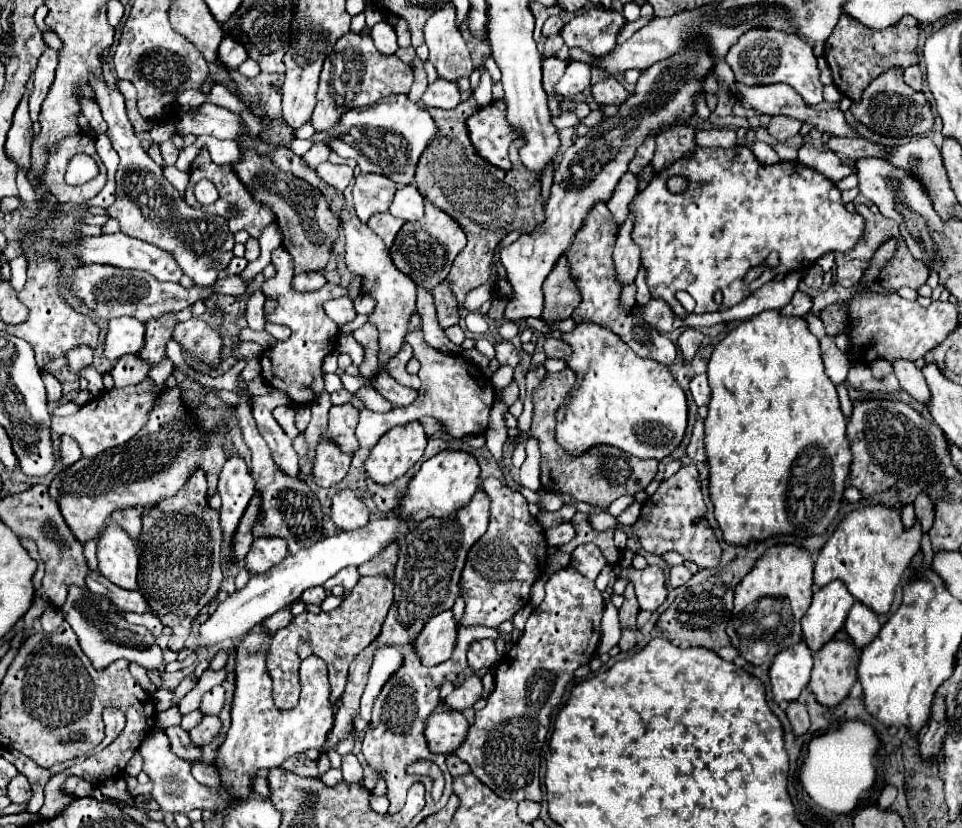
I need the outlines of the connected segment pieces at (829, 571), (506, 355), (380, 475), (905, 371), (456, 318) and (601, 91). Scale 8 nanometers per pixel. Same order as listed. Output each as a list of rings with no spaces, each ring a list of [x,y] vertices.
[[[884,506],[858,508],[842,520],[820,550],[814,562],[814,588],[824,588],[832,580],[840,580],[858,602],[868,606],[878,616],[886,614],[904,570],[908,568],[912,556],[920,550],[920,536],[922,532],[918,522],[914,528],[904,530],[898,510]]]
[[[502,340],[502,342],[498,342],[496,344],[496,360],[504,366],[516,366],[518,364],[518,350],[512,346],[512,342],[506,342],[506,340]]]
[[[420,422],[394,426],[370,450],[364,468],[374,482],[390,484],[422,458],[426,442],[428,438]]]
[[[894,360],[892,368],[894,368],[894,374],[900,380],[900,386],[906,392],[910,392],[916,400],[926,404],[928,398],[930,398],[930,390],[926,386],[926,380],[924,380],[922,372],[916,368],[916,364],[912,360]]]
[[[440,282],[434,288],[434,306],[436,306],[440,328],[448,328],[460,322],[460,308],[448,282]]]
[[[608,78],[608,80],[598,82],[598,84],[592,86],[592,98],[594,98],[594,102],[598,102],[600,106],[610,106],[610,104],[618,106],[618,104],[622,104],[628,96],[630,96],[630,92],[628,92],[620,82],[616,82],[614,78]]]

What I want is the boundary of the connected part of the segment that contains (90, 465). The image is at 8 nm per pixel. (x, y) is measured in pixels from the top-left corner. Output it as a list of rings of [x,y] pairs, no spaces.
[[[166,388],[166,392],[160,394],[160,400],[154,402],[154,410],[150,412],[150,422],[146,422],[146,426],[134,436],[130,438],[130,442],[110,448],[106,452],[102,452],[96,458],[80,458],[76,464],[72,464],[70,468],[62,470],[56,478],[54,478],[54,500],[60,506],[60,512],[68,524],[68,528],[72,530],[72,534],[78,538],[78,542],[86,542],[88,538],[96,538],[100,536],[108,516],[114,510],[120,508],[152,508],[158,502],[162,502],[164,498],[176,494],[178,490],[178,476],[180,478],[188,478],[190,472],[194,472],[196,468],[202,468],[208,476],[208,498],[216,494],[216,482],[218,482],[218,474],[226,462],[224,454],[222,454],[222,442],[224,442],[224,432],[218,432],[210,438],[210,444],[206,444],[204,440],[198,438],[198,426],[196,426],[196,418],[186,410],[186,406],[180,402],[180,392],[178,388]]]

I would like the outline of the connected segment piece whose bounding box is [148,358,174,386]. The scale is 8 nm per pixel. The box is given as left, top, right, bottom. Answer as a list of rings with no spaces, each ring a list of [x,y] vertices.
[[[164,358],[164,360],[162,360],[162,364],[154,366],[154,368],[148,372],[148,376],[152,378],[152,382],[154,382],[154,384],[164,386],[166,378],[168,378],[172,372],[174,372],[174,364],[170,362],[170,358]]]

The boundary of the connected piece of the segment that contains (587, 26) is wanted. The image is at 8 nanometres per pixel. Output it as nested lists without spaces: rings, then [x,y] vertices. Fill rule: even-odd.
[[[590,8],[576,14],[564,28],[560,36],[568,48],[580,48],[594,56],[604,56],[616,46],[616,38],[624,28],[626,20],[620,12],[610,12],[604,8]]]

